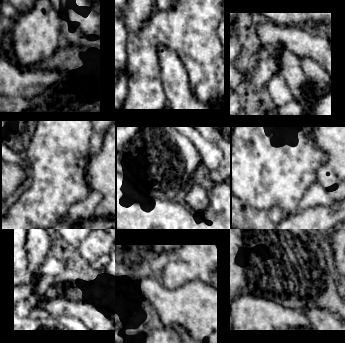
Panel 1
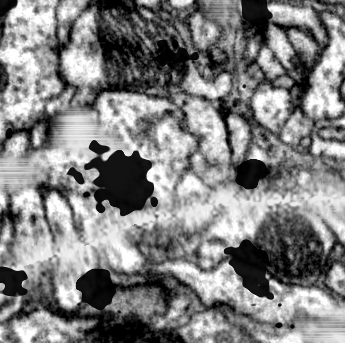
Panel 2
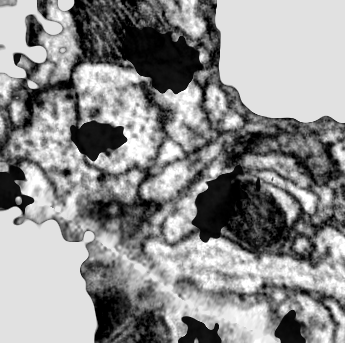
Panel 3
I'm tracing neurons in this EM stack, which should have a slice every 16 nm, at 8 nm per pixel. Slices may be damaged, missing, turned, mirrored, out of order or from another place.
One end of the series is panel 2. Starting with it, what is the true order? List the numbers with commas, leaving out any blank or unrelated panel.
2, 1, 3

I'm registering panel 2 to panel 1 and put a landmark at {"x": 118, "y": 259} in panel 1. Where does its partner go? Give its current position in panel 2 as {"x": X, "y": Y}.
{"x": 152, "y": 243}

